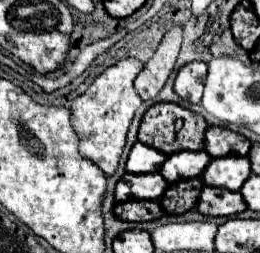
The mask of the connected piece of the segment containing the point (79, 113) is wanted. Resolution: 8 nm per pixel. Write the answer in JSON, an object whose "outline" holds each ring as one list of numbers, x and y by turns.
{"outline":[[136,58,118,60,114,66,106,68,84,94,72,100,72,126,80,136,80,154,88,156,94,164,98,164,104,174,114,174,122,148,126,144,126,134,132,122,134,112,140,108,142,100,134,90,134,78,144,68,144,64]]}

